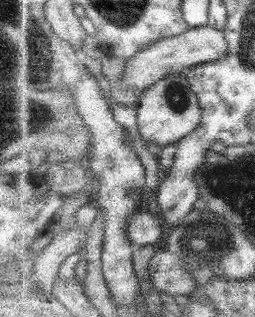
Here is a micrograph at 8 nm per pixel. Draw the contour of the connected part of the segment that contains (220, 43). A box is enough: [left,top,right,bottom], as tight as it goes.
[123,26,230,90]

